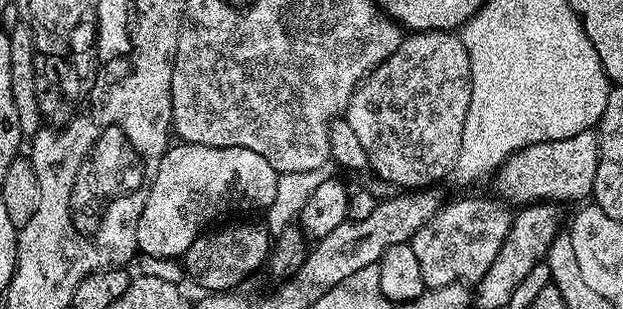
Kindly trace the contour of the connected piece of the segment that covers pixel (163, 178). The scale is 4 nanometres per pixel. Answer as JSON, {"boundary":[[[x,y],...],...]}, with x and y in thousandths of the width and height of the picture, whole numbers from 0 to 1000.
{"boundary":[[[303,460],[271,469],[260,505],[260,531],[254,531],[254,570],[247,570],[247,595],[238,612],[228,699],[222,699],[220,812],[242,832],[294,838],[315,770],[327,757],[342,728],[339,718],[377,647],[379,625],[385,625],[388,676],[398,680],[406,667],[416,686],[427,683],[440,650],[448,576],[433,518],[427,518],[427,505],[414,505],[414,492],[401,492],[401,479],[350,479]]]}

